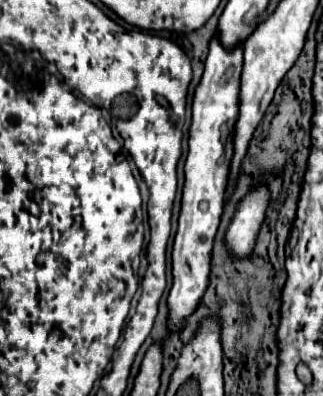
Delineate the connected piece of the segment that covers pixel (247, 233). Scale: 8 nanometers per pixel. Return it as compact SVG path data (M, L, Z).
M258 184L252 192L240 202L234 220L226 232L226 246L234 256L248 256L256 244L256 234L264 222L264 214L268 208L268 188Z

